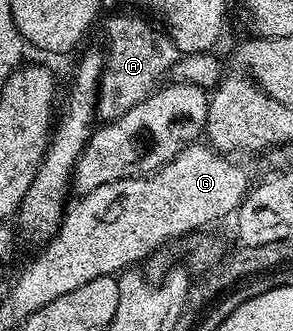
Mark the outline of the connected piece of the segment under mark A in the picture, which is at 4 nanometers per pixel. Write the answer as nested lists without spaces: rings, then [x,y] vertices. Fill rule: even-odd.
[[[114,16],[107,22],[106,36],[110,41],[104,47],[102,81],[98,84],[99,121],[109,122],[128,114],[128,110],[154,93],[178,63],[180,53],[177,46],[161,27],[158,28],[153,28],[138,16]]]

